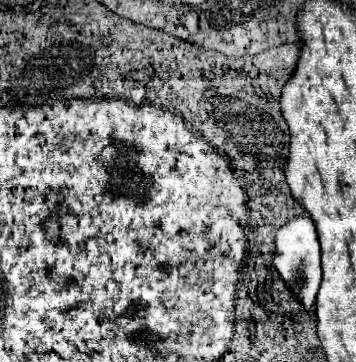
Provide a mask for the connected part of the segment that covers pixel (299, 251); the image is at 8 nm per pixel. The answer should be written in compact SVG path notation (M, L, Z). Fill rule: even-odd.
M296 216L288 220L284 226L278 228L274 238L276 250L274 250L274 268L278 270L284 284L292 290L292 296L304 306L304 310L312 310L316 304L316 294L322 280L322 268L320 268L320 244L316 236L316 228L310 216Z

